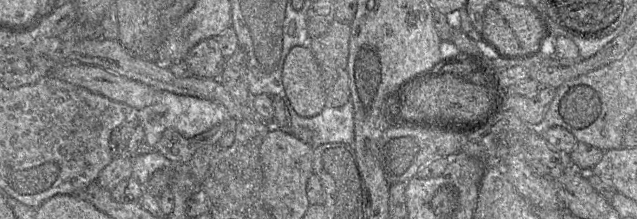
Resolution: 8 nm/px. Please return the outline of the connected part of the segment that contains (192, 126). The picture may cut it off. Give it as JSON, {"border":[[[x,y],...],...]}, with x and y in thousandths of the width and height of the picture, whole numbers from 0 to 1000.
{"border":[[[265,416],[248,420],[242,466],[217,507],[215,553],[224,580],[228,639],[243,671],[261,589],[270,589],[290,630],[305,630],[330,594],[334,575],[352,557],[356,521],[341,466],[298,434],[284,434]]]}

